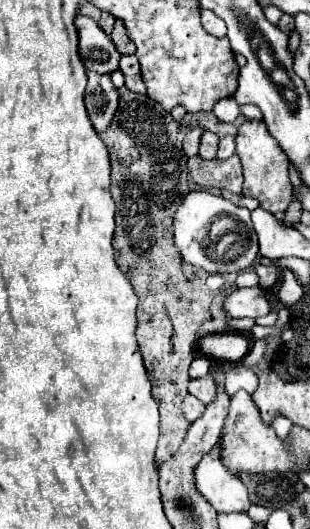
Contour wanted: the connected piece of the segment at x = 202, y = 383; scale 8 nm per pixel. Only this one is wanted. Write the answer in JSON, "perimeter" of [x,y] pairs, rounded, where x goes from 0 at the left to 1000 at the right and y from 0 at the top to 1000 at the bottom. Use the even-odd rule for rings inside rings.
{"perimeter":[[[658,711],[658,715],[632,715],[613,722],[613,745],[626,745],[632,752],[645,752],[658,764],[671,764],[671,756],[684,749],[697,749],[697,733],[690,733],[690,722],[677,711]]]}

